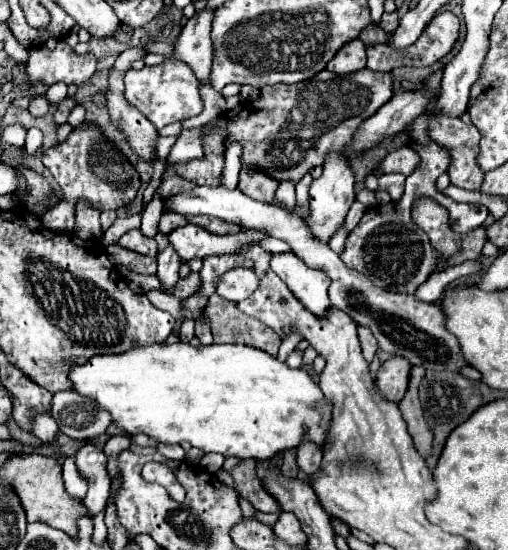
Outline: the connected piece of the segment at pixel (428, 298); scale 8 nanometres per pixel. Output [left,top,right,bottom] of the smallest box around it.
[414,262,480,302]

